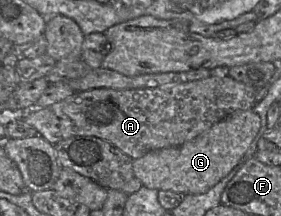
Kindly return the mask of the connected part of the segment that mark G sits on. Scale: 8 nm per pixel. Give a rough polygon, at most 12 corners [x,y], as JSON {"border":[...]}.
{"border":[[236,111],[180,146],[132,161],[143,186],[203,194],[260,130]]}

